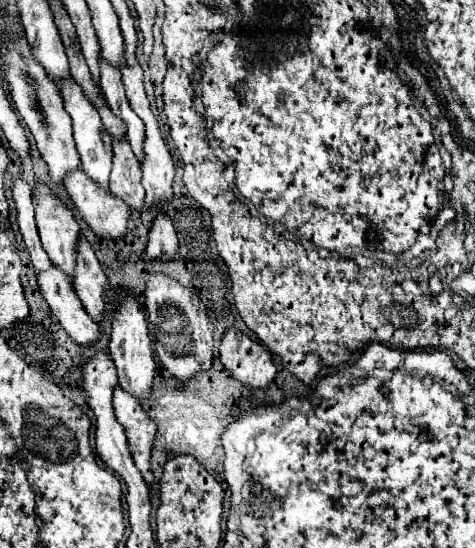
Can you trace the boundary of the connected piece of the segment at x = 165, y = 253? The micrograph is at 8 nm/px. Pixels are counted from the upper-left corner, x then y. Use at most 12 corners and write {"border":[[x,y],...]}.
{"border":[[163,213],[149,231],[145,257],[173,261],[177,233]]}

